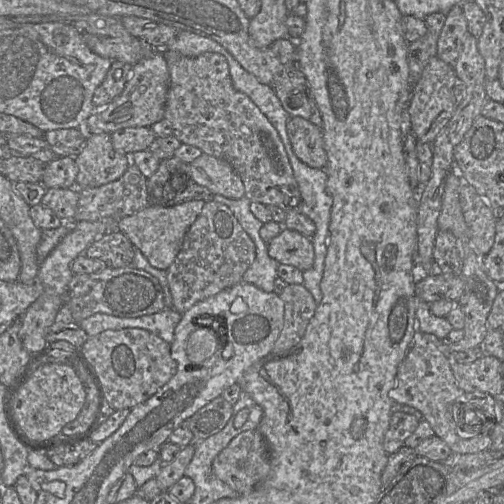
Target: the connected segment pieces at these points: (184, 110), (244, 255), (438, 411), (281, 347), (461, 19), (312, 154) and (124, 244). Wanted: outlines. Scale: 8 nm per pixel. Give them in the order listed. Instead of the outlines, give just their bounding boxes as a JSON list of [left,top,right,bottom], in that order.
[[161,49,302,212],[166,201,256,314],[388,332,491,454],[271,284,317,354],[437,5,470,67],[286,116,326,170],[84,230,133,268]]

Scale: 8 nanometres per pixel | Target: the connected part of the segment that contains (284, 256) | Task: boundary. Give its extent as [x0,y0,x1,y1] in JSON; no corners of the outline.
[267,227,313,272]

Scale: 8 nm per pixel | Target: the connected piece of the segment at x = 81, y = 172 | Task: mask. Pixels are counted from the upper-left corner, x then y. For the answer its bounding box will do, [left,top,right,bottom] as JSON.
[75,134,131,188]

